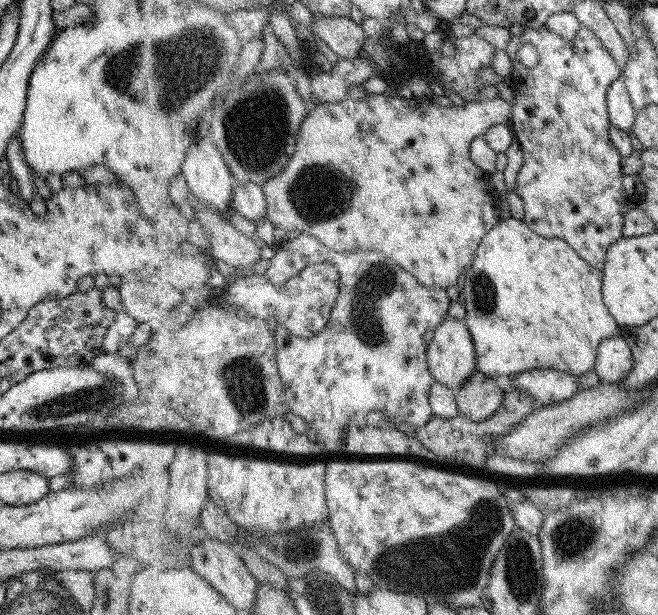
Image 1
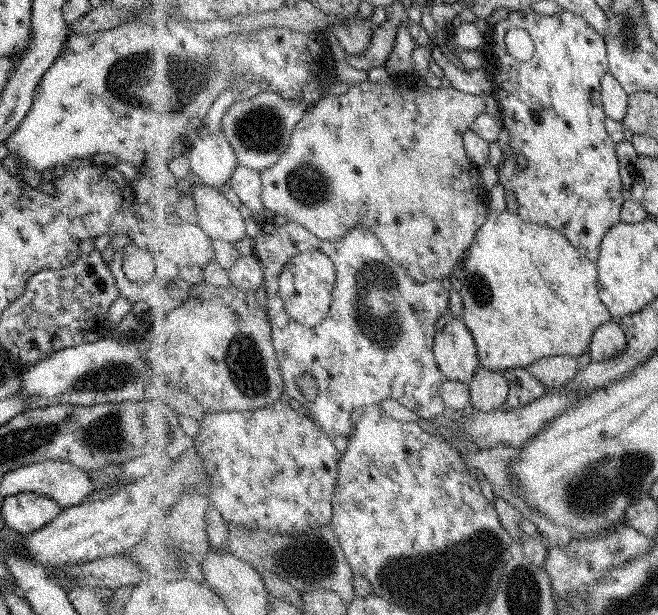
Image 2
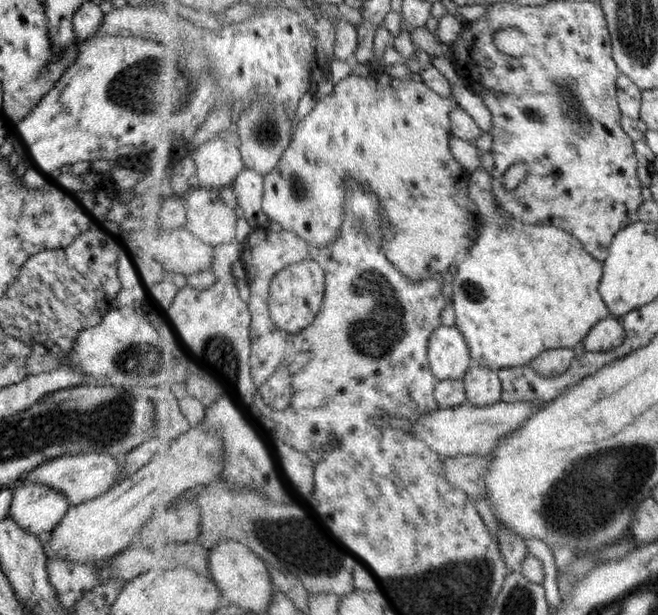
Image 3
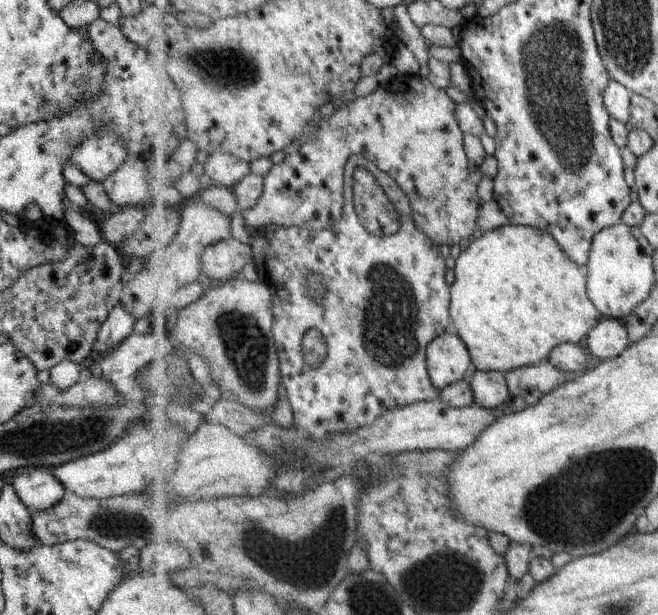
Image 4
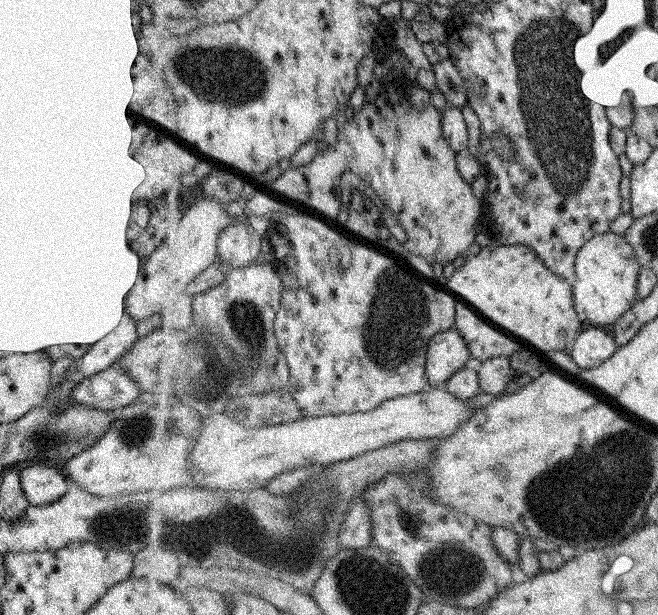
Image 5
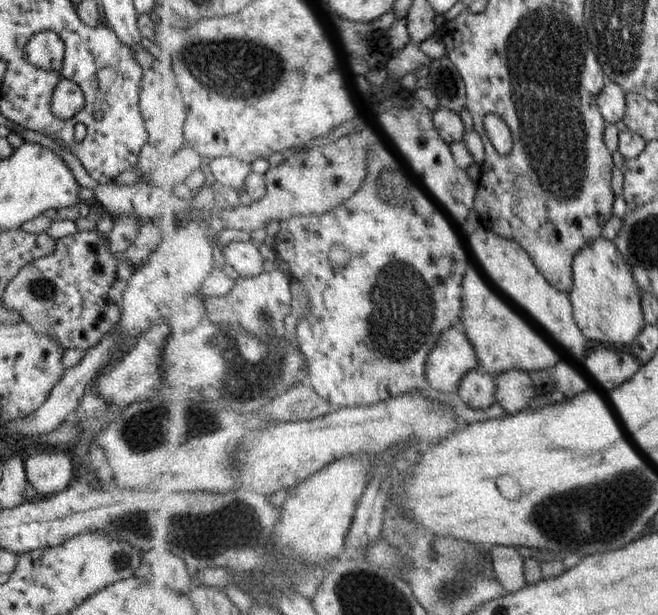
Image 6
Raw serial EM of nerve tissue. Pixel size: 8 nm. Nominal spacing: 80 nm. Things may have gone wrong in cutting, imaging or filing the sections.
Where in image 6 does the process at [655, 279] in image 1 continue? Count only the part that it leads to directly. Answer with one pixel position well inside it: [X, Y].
[608, 303]

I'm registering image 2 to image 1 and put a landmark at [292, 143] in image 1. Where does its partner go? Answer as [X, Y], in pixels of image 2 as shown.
[293, 135]

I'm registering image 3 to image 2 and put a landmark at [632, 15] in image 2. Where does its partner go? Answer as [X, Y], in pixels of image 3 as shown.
[643, 12]

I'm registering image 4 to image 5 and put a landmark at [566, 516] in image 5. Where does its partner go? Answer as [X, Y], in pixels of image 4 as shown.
[556, 525]

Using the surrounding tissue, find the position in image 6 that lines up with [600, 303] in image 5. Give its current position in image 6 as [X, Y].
[607, 320]

